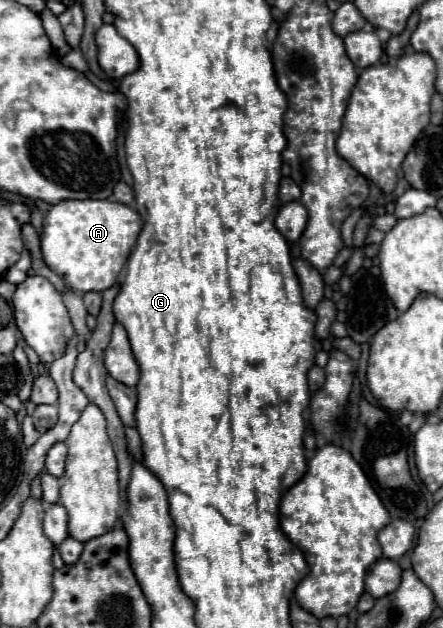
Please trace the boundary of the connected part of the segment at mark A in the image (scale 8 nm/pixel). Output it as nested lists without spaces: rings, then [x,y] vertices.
[[[61,200],[53,204],[43,220],[41,252],[45,264],[63,278],[63,282],[79,292],[103,292],[117,284],[119,272],[127,262],[127,256],[141,232],[141,216],[133,208],[113,200]]]

